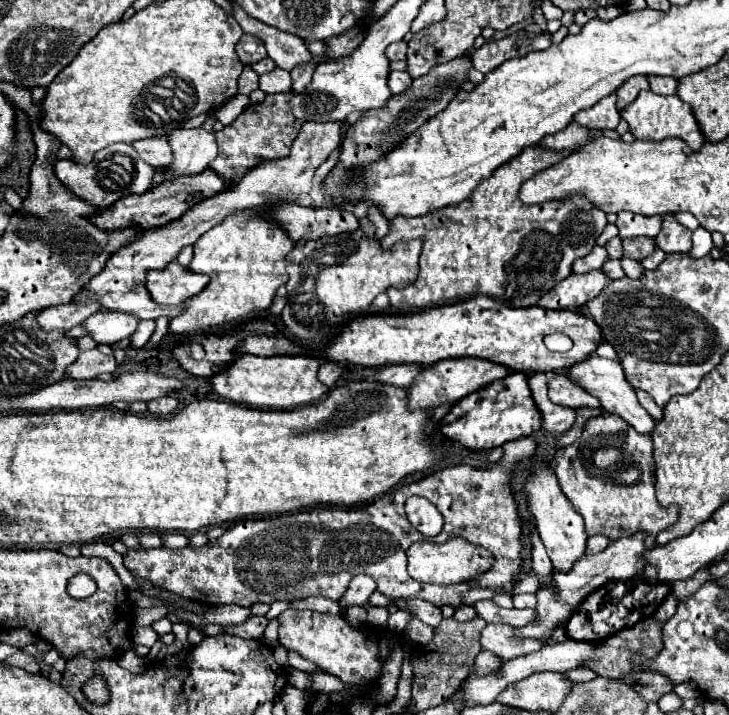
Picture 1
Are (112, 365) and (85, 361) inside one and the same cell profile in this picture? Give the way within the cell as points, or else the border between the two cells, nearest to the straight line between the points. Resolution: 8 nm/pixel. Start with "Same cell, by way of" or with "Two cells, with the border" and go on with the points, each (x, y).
Same cell, by way of (104, 368)

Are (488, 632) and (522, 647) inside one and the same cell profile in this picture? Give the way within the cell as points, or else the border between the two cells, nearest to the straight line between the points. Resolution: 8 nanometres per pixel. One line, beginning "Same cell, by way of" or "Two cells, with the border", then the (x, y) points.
Same cell, by way of (506, 642)

